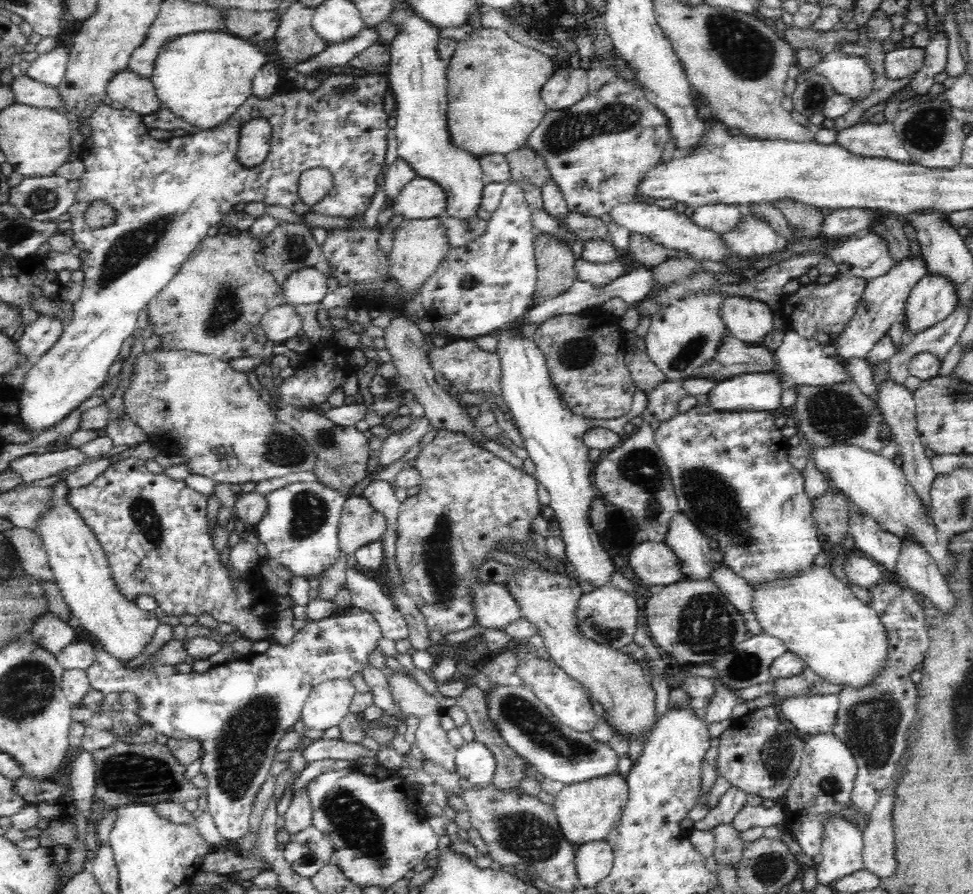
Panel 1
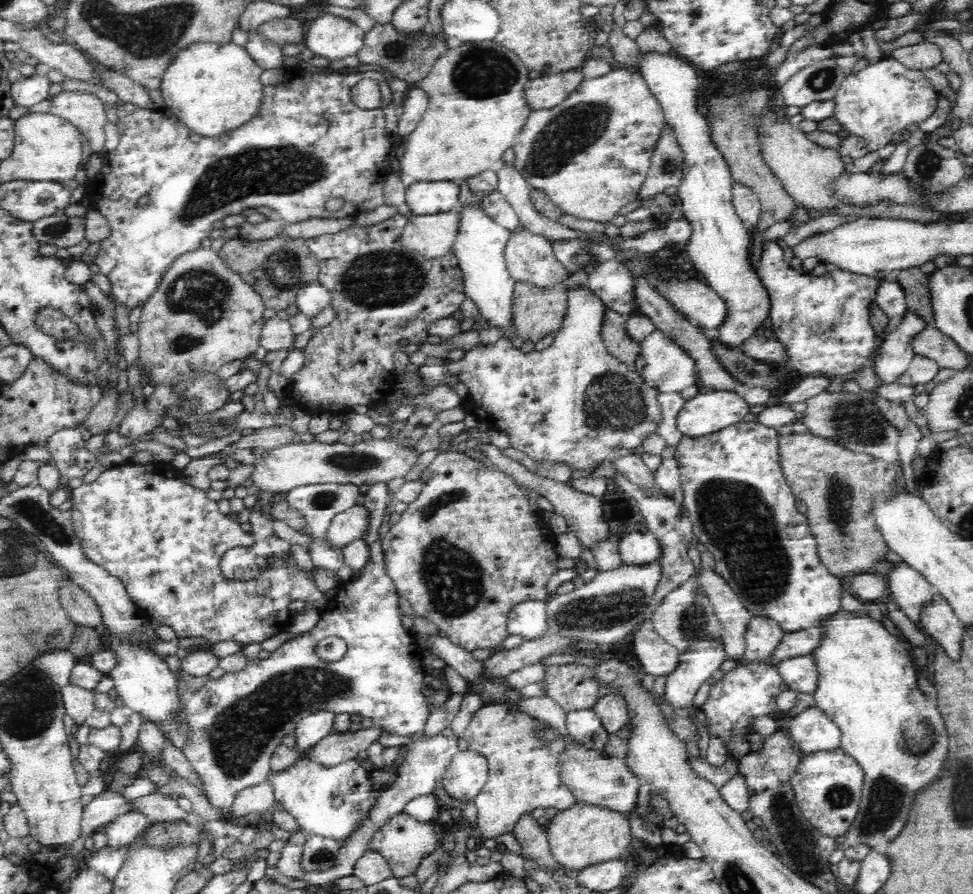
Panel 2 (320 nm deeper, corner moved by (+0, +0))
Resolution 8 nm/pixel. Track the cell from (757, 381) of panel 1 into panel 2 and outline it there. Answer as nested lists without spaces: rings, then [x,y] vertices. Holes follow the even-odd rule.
[[[702,390],[684,404],[678,414],[678,429],[683,435],[704,436],[744,420],[750,408],[743,391]]]

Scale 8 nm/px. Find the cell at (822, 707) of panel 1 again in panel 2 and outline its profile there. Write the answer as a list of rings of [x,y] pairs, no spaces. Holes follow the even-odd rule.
[[[816,704],[795,714],[790,720],[790,738],[802,755],[818,751],[833,751],[841,744],[842,732]]]

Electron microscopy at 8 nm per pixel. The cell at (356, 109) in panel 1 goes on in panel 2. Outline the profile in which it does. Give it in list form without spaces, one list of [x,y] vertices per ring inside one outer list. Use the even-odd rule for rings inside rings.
[[[364,71],[352,74],[303,74],[295,75],[289,82],[282,84],[278,82],[276,85],[263,86],[263,97],[260,101],[258,114],[246,124],[242,124],[236,130],[222,134],[222,136],[206,137],[200,136],[187,128],[171,111],[157,109],[142,109],[134,104],[122,104],[118,106],[118,134],[120,134],[120,142],[112,152],[105,152],[102,158],[102,169],[98,172],[91,184],[85,190],[85,198],[90,198],[88,209],[94,209],[108,220],[110,225],[109,235],[106,235],[104,240],[100,240],[100,250],[96,254],[95,264],[100,268],[100,272],[108,278],[110,283],[109,298],[118,304],[124,306],[126,310],[134,310],[138,306],[146,304],[146,300],[150,300],[150,296],[154,296],[154,292],[160,286],[160,280],[164,278],[168,268],[174,262],[180,259],[180,256],[194,252],[201,248],[202,240],[209,238],[208,234],[214,228],[216,220],[222,221],[229,214],[242,213],[246,208],[254,208],[256,206],[268,206],[274,210],[276,217],[279,217],[284,223],[294,224],[308,220],[309,218],[355,218],[358,213],[374,210],[376,206],[383,204],[385,193],[386,178],[392,174],[391,160],[394,158],[392,150],[394,150],[393,139],[386,139],[386,114],[385,109],[392,106],[397,106],[401,96],[395,94],[390,89],[386,77],[378,71]],[[372,79],[375,80],[381,89],[381,108],[366,110],[359,108],[352,100],[351,90],[360,82],[360,80]],[[140,198],[148,198],[148,204],[140,206],[138,200]],[[330,198],[341,198],[344,200],[342,208],[338,211],[329,211],[325,204]]]

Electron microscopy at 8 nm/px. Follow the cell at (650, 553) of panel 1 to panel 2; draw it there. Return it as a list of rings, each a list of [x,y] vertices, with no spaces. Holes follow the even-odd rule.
[[[632,532],[626,534],[620,542],[620,554],[623,564],[630,566],[642,566],[652,564],[662,558],[662,547],[652,534],[640,534]]]

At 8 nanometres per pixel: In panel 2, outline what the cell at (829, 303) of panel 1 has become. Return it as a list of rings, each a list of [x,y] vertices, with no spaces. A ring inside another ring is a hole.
[[[768,240],[763,243],[762,258],[760,258],[760,261],[755,268],[758,278],[760,279],[762,286],[766,289],[769,298],[770,328],[774,332],[774,336],[778,339],[778,341],[782,342],[782,344],[788,345],[790,351],[790,366],[794,371],[799,372],[803,376],[834,374],[841,377],[857,371],[864,364],[866,357],[869,355],[869,352],[875,343],[875,332],[873,324],[870,322],[870,308],[873,307],[873,303],[874,300],[876,300],[876,294],[878,294],[878,288],[880,288],[882,280],[886,278],[855,275],[851,272],[831,267],[829,267],[827,272],[821,276],[812,276],[810,275],[810,271],[804,271],[802,269],[795,270],[794,267],[788,266],[787,262],[784,261],[784,248],[782,248],[782,246],[774,240]]]

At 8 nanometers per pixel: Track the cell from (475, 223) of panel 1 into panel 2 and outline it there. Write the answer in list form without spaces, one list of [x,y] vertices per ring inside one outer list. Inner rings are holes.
[[[526,228],[510,232],[504,246],[507,269],[518,282],[546,287],[562,283],[568,278],[568,269],[556,259],[554,244],[541,234]]]

